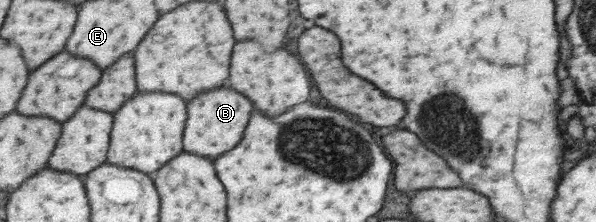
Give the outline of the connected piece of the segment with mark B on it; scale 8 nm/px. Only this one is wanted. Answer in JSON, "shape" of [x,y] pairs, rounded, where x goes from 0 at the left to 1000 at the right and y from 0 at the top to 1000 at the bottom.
{"shape":[[[367,396],[347,423],[337,423],[327,441],[327,459],[317,459],[317,541],[314,554],[314,676],[320,694],[337,694],[347,712],[371,703],[374,685],[384,685],[394,667],[411,595],[411,568],[418,550],[424,468],[401,414],[388,396]]]}

